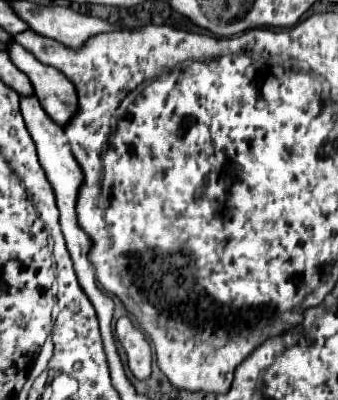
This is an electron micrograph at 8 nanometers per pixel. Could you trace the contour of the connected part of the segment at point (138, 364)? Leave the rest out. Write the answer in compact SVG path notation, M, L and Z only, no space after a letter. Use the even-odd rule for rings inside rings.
M123 315L117 321L115 333L127 353L127 363L129 363L131 373L137 379L147 379L151 375L151 347L145 335L131 323L127 315Z

